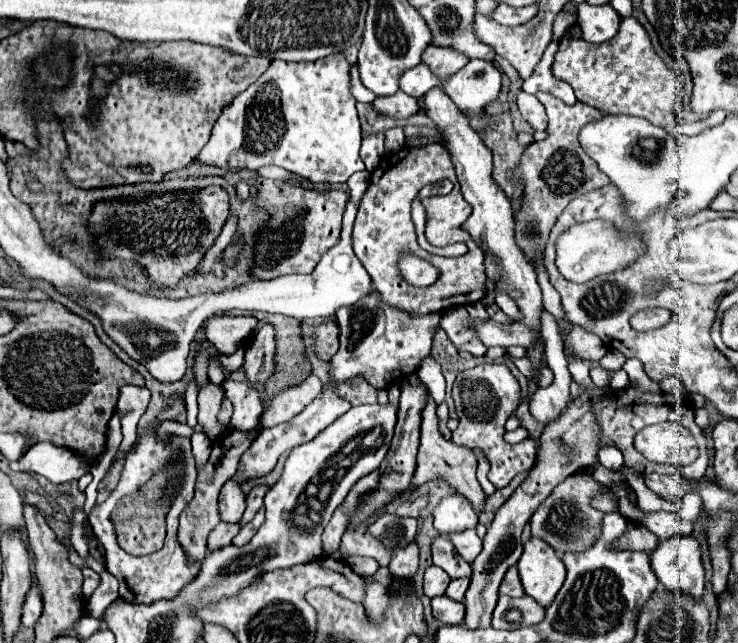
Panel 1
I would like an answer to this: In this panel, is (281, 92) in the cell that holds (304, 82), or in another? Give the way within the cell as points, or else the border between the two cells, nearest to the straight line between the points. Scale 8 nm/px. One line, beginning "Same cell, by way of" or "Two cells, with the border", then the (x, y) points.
Same cell, by way of (293, 88)

